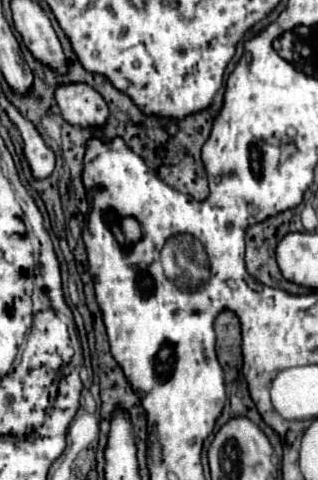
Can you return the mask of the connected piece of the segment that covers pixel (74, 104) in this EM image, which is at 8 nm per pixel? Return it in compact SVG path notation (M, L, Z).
M87 83L57 85L55 101L67 123L79 127L103 125L107 121L107 103L99 91Z

